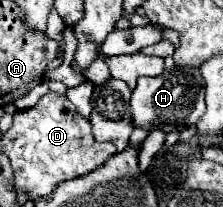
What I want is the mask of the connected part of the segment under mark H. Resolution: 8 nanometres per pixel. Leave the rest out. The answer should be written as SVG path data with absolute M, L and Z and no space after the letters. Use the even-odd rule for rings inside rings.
M173 68L165 70L157 78L141 78L137 80L137 88L131 94L131 120L133 128L141 128L145 132L161 130L165 134L169 132L181 132L187 126L201 120L205 114L205 96L199 68ZM167 74L167 78L163 76Z

